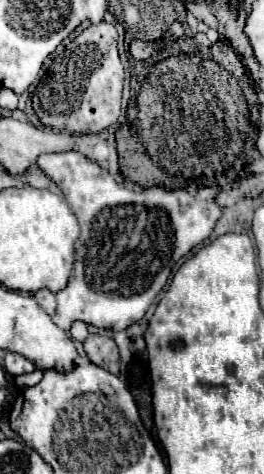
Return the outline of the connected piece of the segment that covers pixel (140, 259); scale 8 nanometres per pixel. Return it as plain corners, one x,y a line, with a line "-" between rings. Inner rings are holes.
77,152
45,154
45,156
41,156
41,160
37,160
37,164
39,164
39,168
41,168
47,176
51,176
51,178
57,182
57,186
63,190
65,200
69,202
71,210
75,212
75,216
77,216
77,220
79,220
79,228
81,228
81,234
79,234
79,238
77,238
77,242
75,242
75,266
73,266
69,284
55,294
55,296
57,296
57,310
55,310
53,322
55,322
57,326
61,326
63,330
69,330
75,320
83,320
85,324
93,324
93,326
105,328
105,330
125,330
127,326
139,322
139,320
145,316
145,312
147,312
147,308
151,306
151,302
155,300
155,296
157,296
157,294
161,292
161,288
167,284
167,278
169,278
169,274
171,274
173,264
175,264
181,256
189,254
191,248
195,248
197,244
201,244
201,242
211,234
215,222
221,218
221,208
215,204
215,196
217,196
219,188
207,188
207,186
205,186
205,188
199,188
197,194
189,194
187,190
163,190
163,188
157,188
157,186
153,186
153,188
119,186
119,184
113,180
113,176
109,176
109,172
105,172
101,166
93,164
91,160
85,160
85,156
77,156

